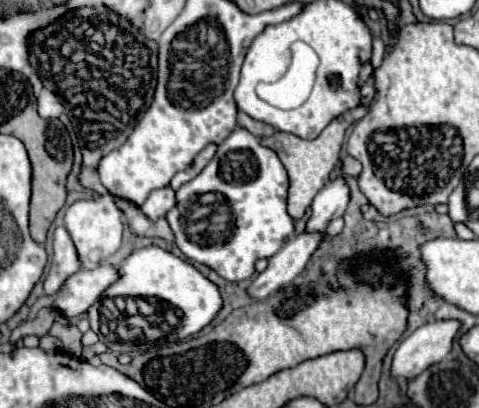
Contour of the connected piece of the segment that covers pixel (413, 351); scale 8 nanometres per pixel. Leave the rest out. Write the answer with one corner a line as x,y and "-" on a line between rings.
442,319
418,327
396,349
392,375
414,379
430,365
442,361
452,351
452,341
460,325
462,323
456,319

